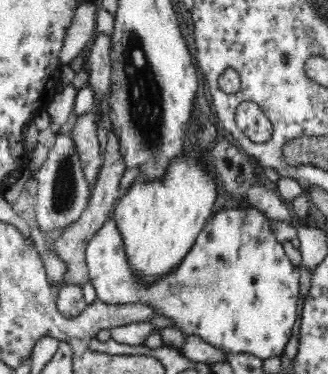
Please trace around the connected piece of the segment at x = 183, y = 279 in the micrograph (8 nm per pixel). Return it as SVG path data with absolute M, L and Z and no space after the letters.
M255 206L249 210L223 210L207 222L187 256L172 272L165 273L153 284L140 284L129 267L125 243L115 221L110 218L96 232L86 248L89 280L95 289L96 300L108 305L146 304L155 314L175 319L175 327L184 334L195 334L225 354L247 352L259 358L281 356L297 320L300 296L299 267L286 257L285 247L271 230L270 219Z

